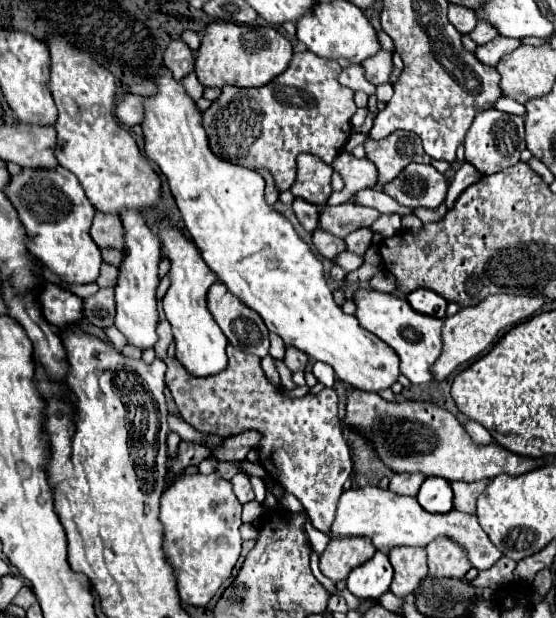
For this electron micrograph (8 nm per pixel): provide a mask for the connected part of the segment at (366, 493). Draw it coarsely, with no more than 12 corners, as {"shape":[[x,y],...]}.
{"shape":[[371,485],[343,491],[331,539],[369,537],[379,551],[441,535],[479,571],[501,551],[475,515],[445,515]]}

